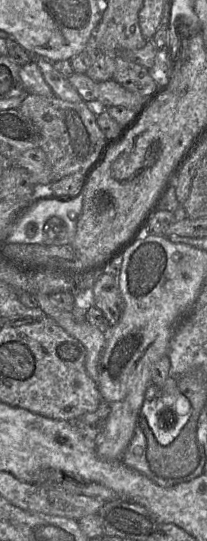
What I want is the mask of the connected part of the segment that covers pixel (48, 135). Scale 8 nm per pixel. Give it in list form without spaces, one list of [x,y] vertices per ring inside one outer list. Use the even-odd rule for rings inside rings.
[[[27,94],[19,111],[27,116],[40,131],[40,145],[50,163],[53,182],[65,176],[81,173],[83,177],[102,161],[108,139],[97,124],[96,107],[85,101],[69,102],[55,95],[50,97]]]

